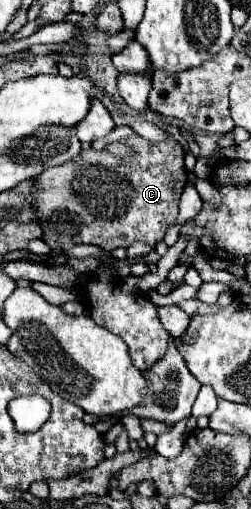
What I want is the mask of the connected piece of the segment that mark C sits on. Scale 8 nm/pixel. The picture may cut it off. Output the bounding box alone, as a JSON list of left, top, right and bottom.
[36,134,186,250]

